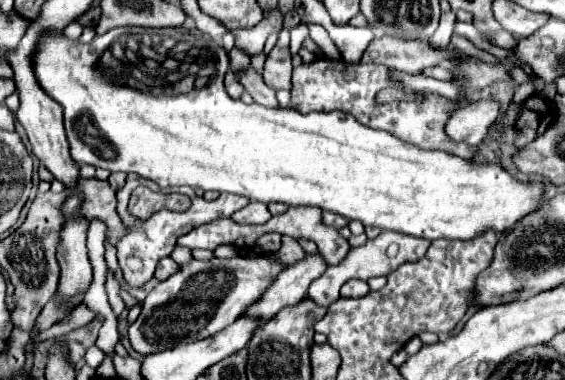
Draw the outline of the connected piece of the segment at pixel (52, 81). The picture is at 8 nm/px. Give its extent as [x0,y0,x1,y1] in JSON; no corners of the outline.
[34,32,544,240]

